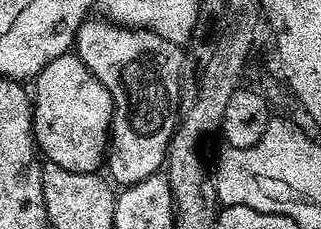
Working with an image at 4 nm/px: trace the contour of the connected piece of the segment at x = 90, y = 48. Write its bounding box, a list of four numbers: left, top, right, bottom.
[75,19,183,186]

